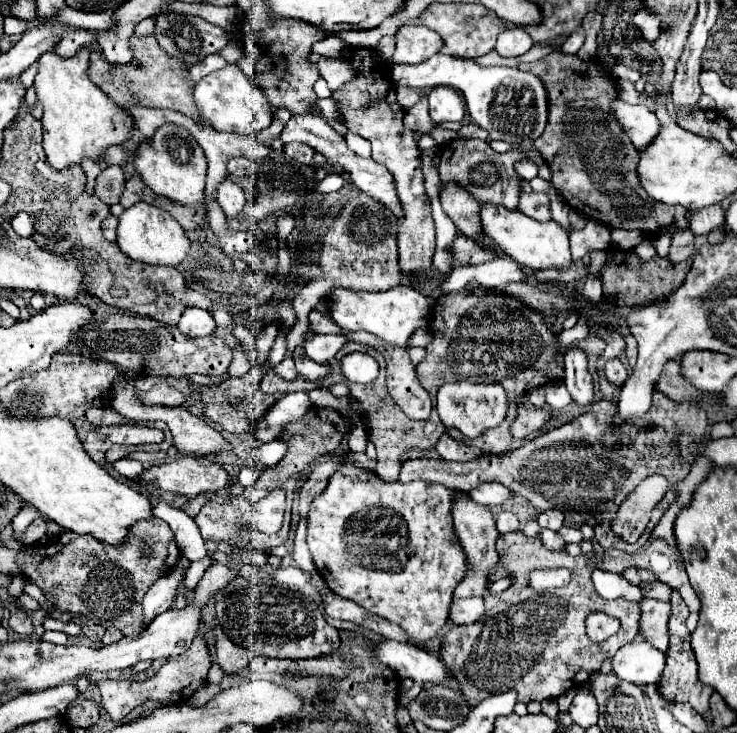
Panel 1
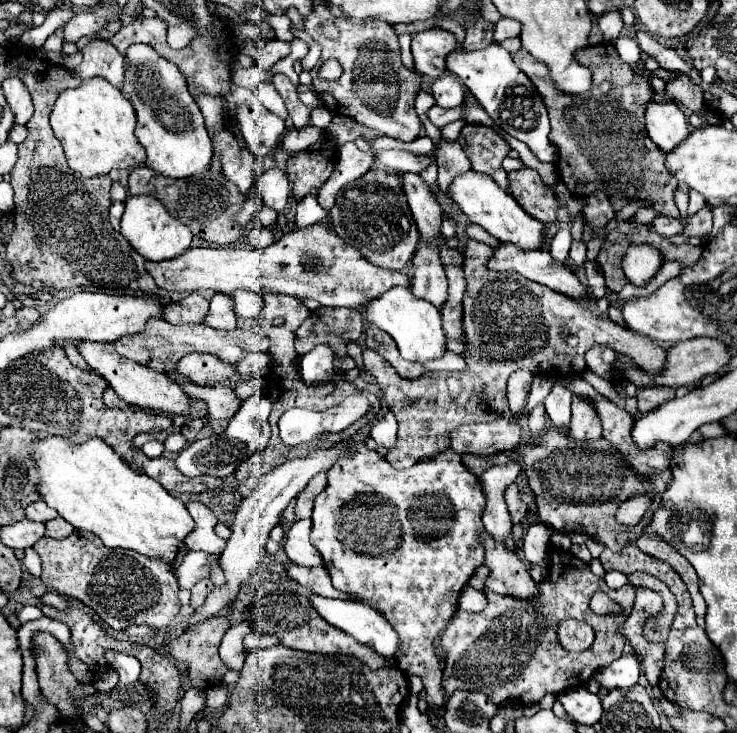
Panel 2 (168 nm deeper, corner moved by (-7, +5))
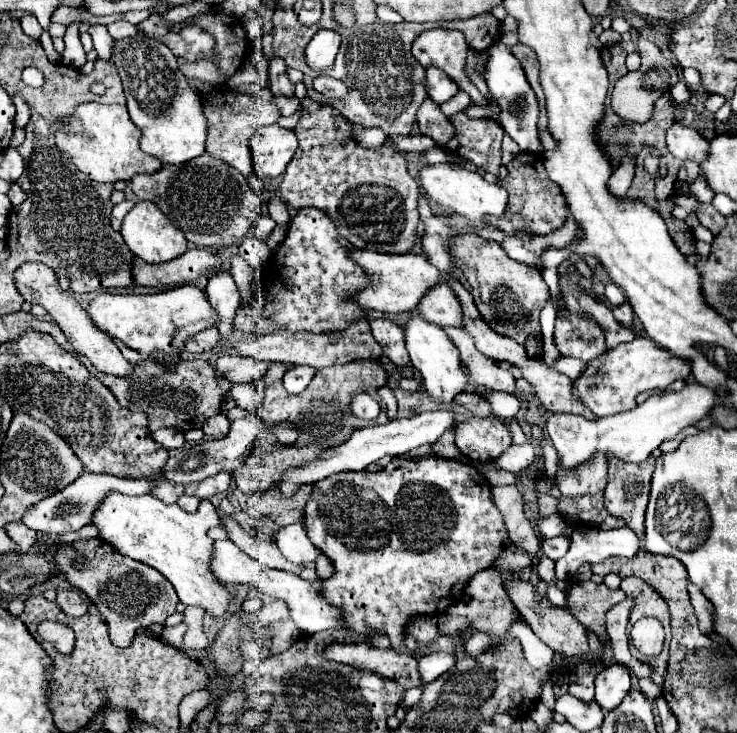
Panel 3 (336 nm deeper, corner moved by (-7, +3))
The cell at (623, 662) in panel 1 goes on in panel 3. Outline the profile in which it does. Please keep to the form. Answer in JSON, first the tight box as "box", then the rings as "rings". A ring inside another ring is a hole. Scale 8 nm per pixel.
{"box":[594,664,630,712],"rings":[[[612,664],[606,666],[598,676],[596,676],[596,696],[594,700],[600,704],[604,712],[612,712],[628,694],[630,690],[630,674],[624,666]]]}

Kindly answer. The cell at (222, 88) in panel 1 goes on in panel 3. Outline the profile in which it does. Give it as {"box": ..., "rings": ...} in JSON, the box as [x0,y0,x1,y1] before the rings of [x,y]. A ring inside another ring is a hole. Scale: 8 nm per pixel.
{"box":[252,124,298,180],"rings":[[[278,124],[262,126],[252,140],[254,172],[261,180],[282,176],[296,148],[298,148],[298,142],[292,130],[286,130]]]}

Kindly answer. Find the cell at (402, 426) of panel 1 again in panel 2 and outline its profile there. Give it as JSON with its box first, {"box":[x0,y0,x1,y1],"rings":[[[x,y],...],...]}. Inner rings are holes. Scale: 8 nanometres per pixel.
{"box":[364,240,666,470],"rings":[[[470,240],[466,244],[466,252],[464,252],[464,262],[462,262],[462,270],[466,276],[466,294],[464,294],[464,318],[462,318],[462,330],[464,330],[464,338],[462,344],[466,346],[464,350],[464,362],[466,362],[466,370],[462,372],[426,372],[422,376],[422,380],[418,382],[409,382],[396,374],[396,371],[388,360],[384,360],[380,354],[372,352],[372,350],[364,350],[364,366],[368,368],[370,374],[374,374],[378,378],[378,384],[383,392],[384,403],[390,407],[398,422],[398,442],[396,446],[386,454],[386,460],[390,466],[404,470],[410,468],[412,464],[430,458],[432,454],[438,454],[442,450],[448,448],[448,440],[450,440],[450,432],[454,428],[458,428],[460,424],[470,424],[470,422],[488,422],[488,420],[514,420],[512,412],[508,410],[508,400],[506,400],[506,382],[508,376],[518,370],[530,370],[532,374],[546,374],[554,376],[554,378],[566,378],[578,372],[578,376],[586,370],[586,362],[584,362],[584,354],[592,348],[592,346],[608,346],[612,348],[616,354],[624,356],[626,360],[634,362],[636,366],[640,364],[640,368],[644,368],[644,372],[662,372],[664,364],[666,364],[666,350],[662,344],[650,340],[644,334],[626,330],[618,324],[614,324],[608,318],[602,318],[598,314],[592,314],[590,310],[586,310],[584,304],[550,290],[548,286],[536,284],[524,276],[520,276],[518,272],[496,272],[490,270],[486,266],[488,262],[488,252],[492,252],[490,246]],[[576,362],[578,362],[578,370],[576,370]],[[424,422],[430,424],[430,428],[424,428]]]}

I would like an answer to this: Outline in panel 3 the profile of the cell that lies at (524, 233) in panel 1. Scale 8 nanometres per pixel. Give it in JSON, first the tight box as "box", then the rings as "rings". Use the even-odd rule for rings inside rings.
{"box":[418,162,508,222],"rings":[[[442,162],[442,164],[432,164],[432,166],[422,166],[418,172],[420,186],[432,202],[444,206],[450,212],[456,212],[470,222],[484,222],[484,214],[500,216],[506,210],[508,204],[508,194],[500,184],[488,184],[478,172],[470,172],[458,164],[452,162]]]}

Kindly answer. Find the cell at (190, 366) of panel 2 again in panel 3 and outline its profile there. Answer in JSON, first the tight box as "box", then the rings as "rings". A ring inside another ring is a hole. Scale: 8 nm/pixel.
{"box":[216,354,272,382],"rings":[[[224,354],[216,360],[218,376],[228,378],[230,382],[254,382],[266,374],[272,362],[264,362],[252,356],[236,356]]]}

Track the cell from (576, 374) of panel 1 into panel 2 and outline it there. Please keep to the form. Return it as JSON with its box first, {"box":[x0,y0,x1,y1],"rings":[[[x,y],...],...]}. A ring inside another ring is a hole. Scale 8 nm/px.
{"box":[570,396,602,442],"rings":[[[574,396],[572,398],[572,422],[570,422],[570,436],[576,442],[596,440],[602,436],[602,424],[598,418],[598,412],[586,396]]]}

